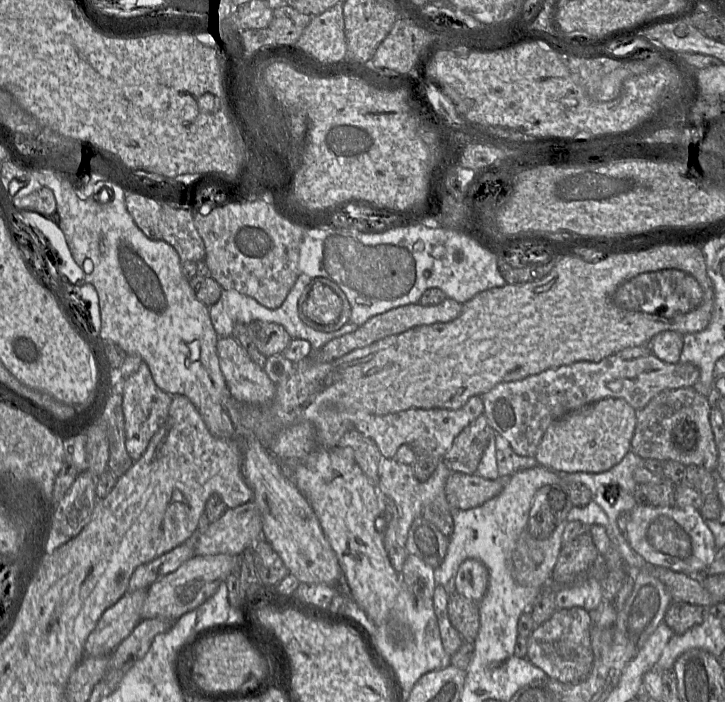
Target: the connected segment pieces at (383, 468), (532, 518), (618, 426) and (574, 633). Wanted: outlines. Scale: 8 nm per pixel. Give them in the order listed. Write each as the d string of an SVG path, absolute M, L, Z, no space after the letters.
M382 458L379 464L379 481L377 489L383 495L389 497L395 503L399 512L399 522L396 540L399 546L406 548L408 531L412 522L422 516L422 510L428 504L435 504L437 507L450 510L445 497L445 484L452 471L441 460L432 475L424 482L417 480L412 465L402 464L396 459Z
M561 481L543 486L537 491L532 502L527 528L531 536L539 540L547 539L559 524L567 522L568 513L574 506L567 488L569 483L573 482Z
M605 398L571 411L550 424L534 458L539 466L557 472L607 471L631 450L636 411L622 398Z
M583 608L557 609L528 637L526 658L551 679L569 684L580 683L589 676L594 661L590 640L592 625L592 613Z

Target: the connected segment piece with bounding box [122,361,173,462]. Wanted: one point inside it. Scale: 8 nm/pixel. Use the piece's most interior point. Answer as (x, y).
(145, 406)

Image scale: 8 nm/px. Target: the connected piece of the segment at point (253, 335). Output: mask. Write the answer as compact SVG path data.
M256 320L247 328L250 338L266 357L282 354L292 340L284 327L276 323Z

